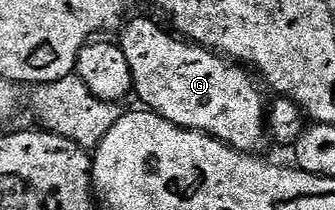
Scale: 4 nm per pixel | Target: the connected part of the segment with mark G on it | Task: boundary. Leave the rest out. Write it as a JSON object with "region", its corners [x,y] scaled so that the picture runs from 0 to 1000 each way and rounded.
{"region":[[[391,81],[361,129],[358,214],[382,267],[382,324],[394,324],[397,443],[427,510],[475,543],[490,571],[552,619],[591,619],[600,638],[657,667],[672,695],[725,724],[770,724],[782,671],[800,657],[800,467],[782,452],[773,376],[737,319],[645,257],[612,219],[582,219],[516,157],[493,162],[448,86]]]}

